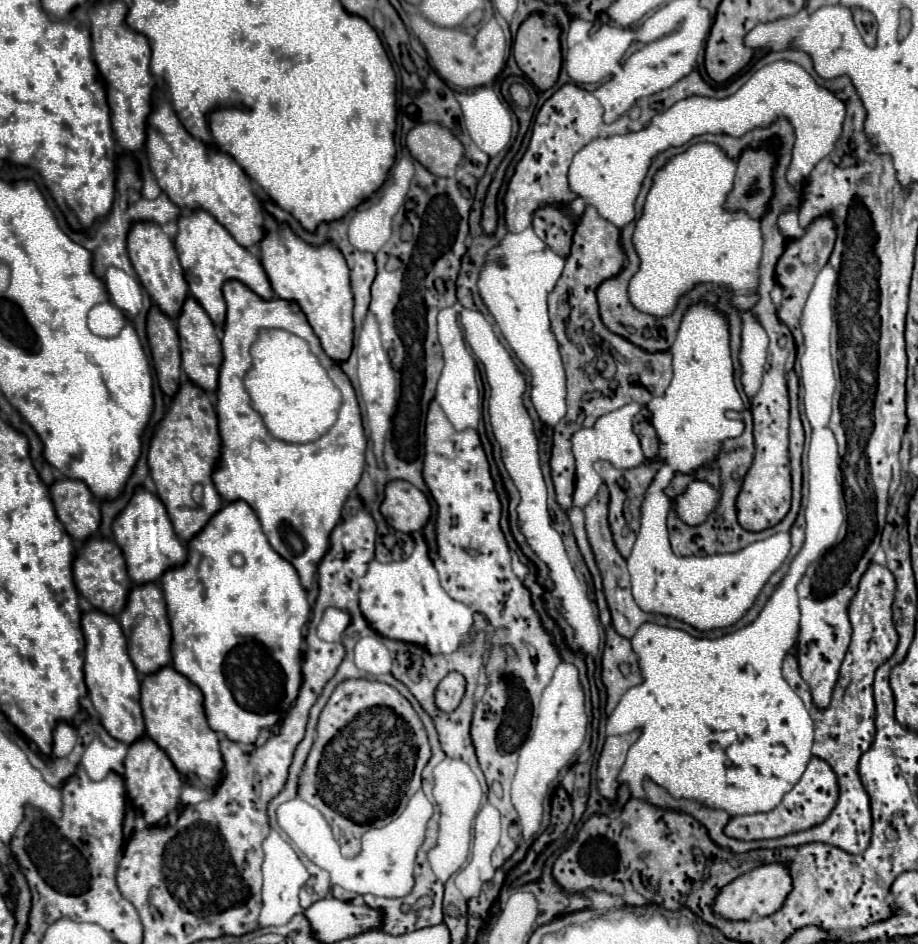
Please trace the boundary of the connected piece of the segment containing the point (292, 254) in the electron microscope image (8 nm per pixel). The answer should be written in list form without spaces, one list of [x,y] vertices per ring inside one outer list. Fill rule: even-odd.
[[[278,223],[274,231],[266,229],[258,247],[262,267],[270,279],[276,297],[294,299],[302,307],[330,359],[334,361],[348,359],[354,337],[352,291],[346,261],[340,249],[334,243],[310,245],[304,239],[300,239],[286,223]]]

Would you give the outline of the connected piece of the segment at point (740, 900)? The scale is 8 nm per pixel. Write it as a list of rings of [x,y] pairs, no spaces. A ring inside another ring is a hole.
[[[782,863],[760,865],[740,875],[740,879],[734,879],[732,883],[728,883],[728,887],[722,887],[720,895],[716,895],[716,903],[712,903],[712,911],[730,921],[746,921],[752,917],[752,913],[766,917],[776,913],[782,907],[790,891],[792,891],[792,881],[790,881],[790,873],[786,865]]]

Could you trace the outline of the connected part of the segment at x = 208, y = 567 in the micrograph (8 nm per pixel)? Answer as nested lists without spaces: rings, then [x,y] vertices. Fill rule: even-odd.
[[[242,499],[226,503],[186,547],[186,563],[168,569],[160,577],[172,629],[172,667],[200,687],[208,725],[214,731],[224,731],[228,739],[248,745],[256,741],[260,729],[274,729],[298,697],[302,683],[302,629],[310,615],[306,589],[296,569],[272,549],[256,513]],[[234,553],[244,559],[240,567],[232,563]]]

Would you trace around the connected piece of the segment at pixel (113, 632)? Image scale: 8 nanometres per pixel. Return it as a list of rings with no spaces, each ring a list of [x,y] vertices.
[[[98,609],[82,613],[82,633],[86,637],[84,653],[84,681],[88,697],[100,715],[104,729],[126,745],[134,743],[144,733],[144,719],[140,709],[140,677],[134,663],[128,657],[126,639],[120,631],[120,623],[114,615],[106,615]]]

